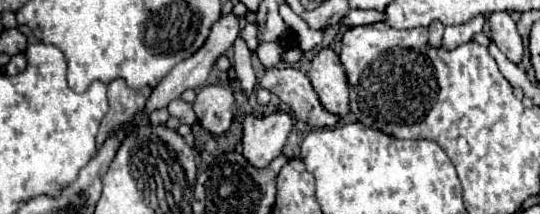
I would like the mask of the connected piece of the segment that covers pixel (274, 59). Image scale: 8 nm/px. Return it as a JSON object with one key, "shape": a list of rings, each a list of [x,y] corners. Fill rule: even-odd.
{"shape":[[[261,43],[257,49],[259,61],[269,67],[281,67],[281,55],[285,53],[285,47],[267,47],[267,43]]]}

